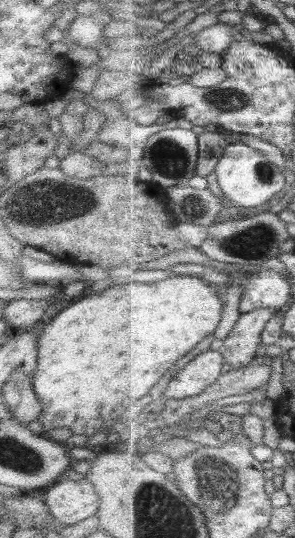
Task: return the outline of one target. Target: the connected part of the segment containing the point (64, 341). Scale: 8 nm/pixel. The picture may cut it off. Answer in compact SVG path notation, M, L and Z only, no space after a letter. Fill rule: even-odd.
M177 275L173 278L167 278L165 281L160 281L159 283L141 283L134 279L126 279L121 281L119 285L107 285L102 284L100 289L107 289L103 293L93 293L81 301L77 301L72 305L69 305L64 310L60 311L54 316L54 318L49 323L40 322L38 324L39 337L37 337L37 342L39 342L39 359L37 359L37 366L35 369L35 376L32 377L32 387L43 405L43 411L39 415L38 421L43 425L45 432L51 431L51 429L57 429L57 427L69 427L73 429L75 425L81 425L85 427L87 431L91 429L109 429L111 425L103 425L103 419L99 419L99 415L105 415L103 413L103 405L109 407L109 411L113 407L119 407L121 401L139 401L143 399L147 393L151 393L151 389L155 385L159 385L157 379L161 379L173 365L177 365L177 362L181 357L185 357L191 349L195 349L196 345L203 343L211 333L217 331L217 327L221 325L223 321L223 299L219 296L217 288L213 288L211 284L201 280L198 275L185 276Z

